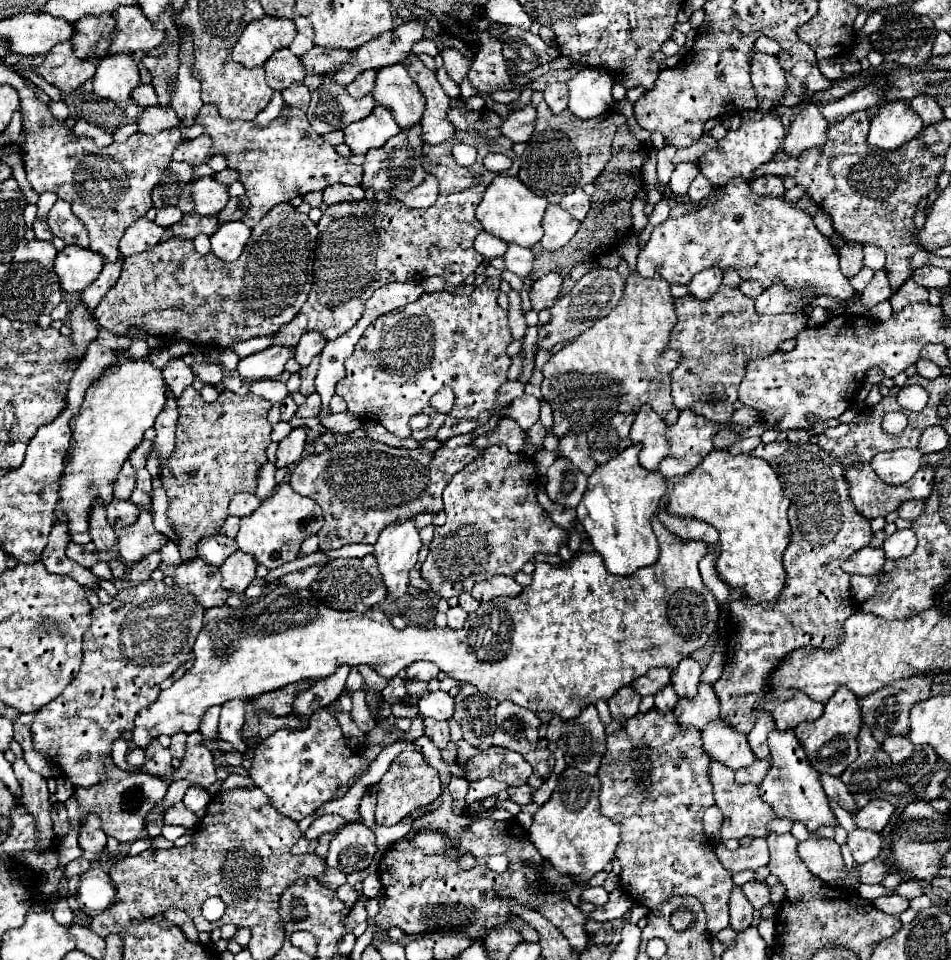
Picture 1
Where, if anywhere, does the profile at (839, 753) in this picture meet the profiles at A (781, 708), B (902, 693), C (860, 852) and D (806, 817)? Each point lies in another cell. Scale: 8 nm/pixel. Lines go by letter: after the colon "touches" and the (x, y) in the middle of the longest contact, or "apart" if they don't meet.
A: touches (811, 721)
B: touches (859, 712)
C: apart
D: touches (805, 753)

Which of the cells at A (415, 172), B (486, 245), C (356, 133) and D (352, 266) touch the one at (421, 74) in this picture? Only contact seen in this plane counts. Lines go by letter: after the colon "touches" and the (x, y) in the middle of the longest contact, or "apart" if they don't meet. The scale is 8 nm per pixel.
A: touches (420, 133)
B: apart
C: apart
D: touches (443, 141)

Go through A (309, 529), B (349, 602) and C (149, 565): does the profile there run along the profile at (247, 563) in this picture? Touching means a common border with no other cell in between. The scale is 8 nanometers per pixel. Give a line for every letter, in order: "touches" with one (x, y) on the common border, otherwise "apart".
A: touches (249, 553)
B: apart
C: apart

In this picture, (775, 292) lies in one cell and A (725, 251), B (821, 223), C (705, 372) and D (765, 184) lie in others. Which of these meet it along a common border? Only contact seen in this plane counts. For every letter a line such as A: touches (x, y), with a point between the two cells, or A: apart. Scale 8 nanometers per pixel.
A: touches (788, 290)
B: apart
C: touches (771, 314)
D: apart

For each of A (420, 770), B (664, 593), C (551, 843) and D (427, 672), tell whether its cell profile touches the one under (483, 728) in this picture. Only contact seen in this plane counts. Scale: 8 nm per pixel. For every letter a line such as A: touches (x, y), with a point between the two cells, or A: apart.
A: apart
B: touches (482, 692)
C: apart
D: apart

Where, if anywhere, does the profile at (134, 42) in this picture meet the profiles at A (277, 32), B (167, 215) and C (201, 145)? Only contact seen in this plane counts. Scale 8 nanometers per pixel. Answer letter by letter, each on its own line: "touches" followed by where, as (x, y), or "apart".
A: apart
B: apart
C: apart

